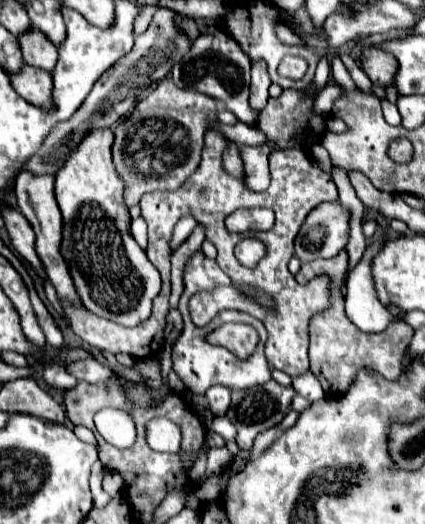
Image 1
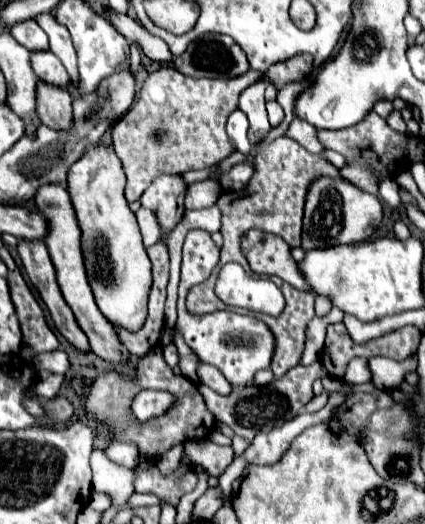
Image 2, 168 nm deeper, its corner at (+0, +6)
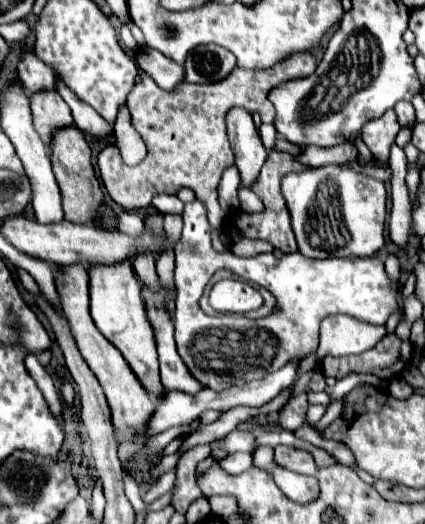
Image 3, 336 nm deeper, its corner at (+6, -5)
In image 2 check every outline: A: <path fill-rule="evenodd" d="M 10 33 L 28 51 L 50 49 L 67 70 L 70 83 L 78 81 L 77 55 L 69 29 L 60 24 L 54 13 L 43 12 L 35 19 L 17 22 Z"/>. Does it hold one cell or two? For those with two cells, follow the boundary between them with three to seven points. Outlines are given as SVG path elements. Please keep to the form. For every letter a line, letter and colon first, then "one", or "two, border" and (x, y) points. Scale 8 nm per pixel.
A: two, border (34, 19), (47, 36), (49, 48)

